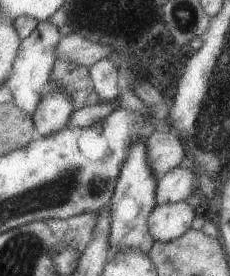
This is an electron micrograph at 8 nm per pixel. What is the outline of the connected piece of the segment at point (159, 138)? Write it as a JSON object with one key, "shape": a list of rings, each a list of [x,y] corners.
{"shape":[[[153,130],[144,144],[147,165],[156,180],[166,171],[184,163],[182,143],[173,131]]]}

